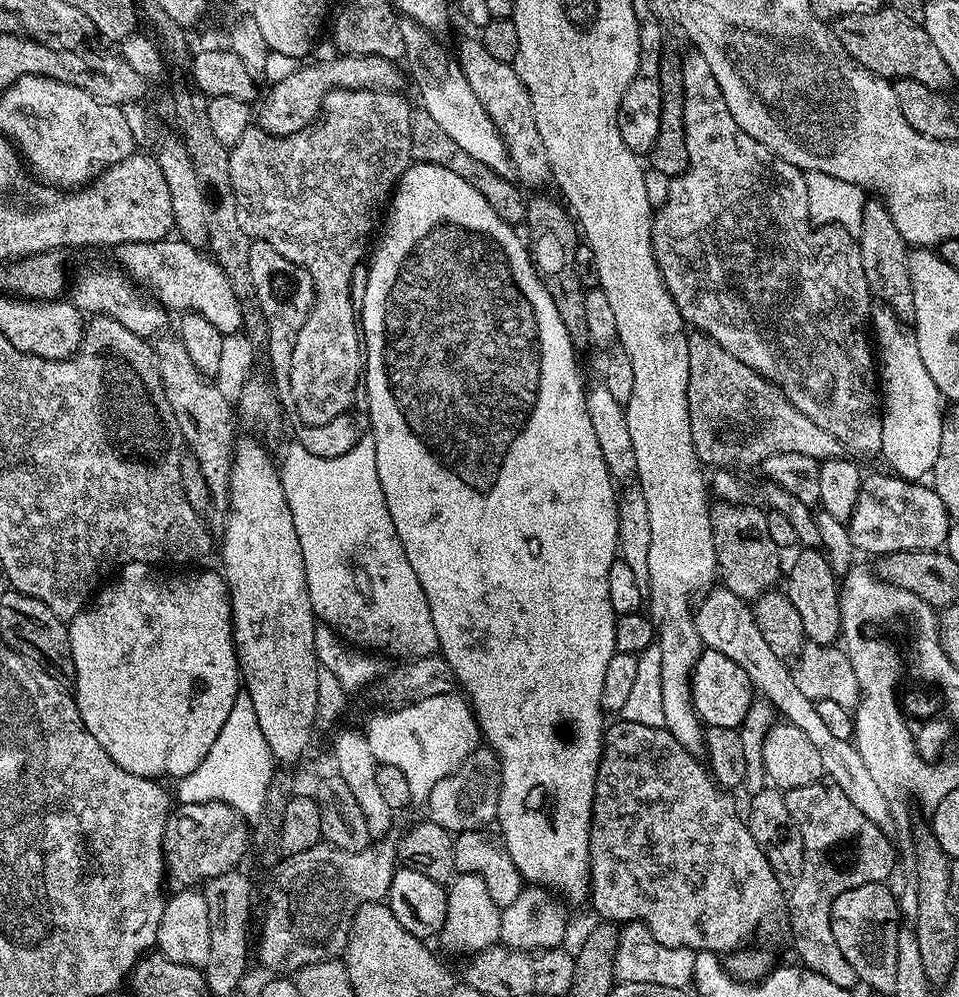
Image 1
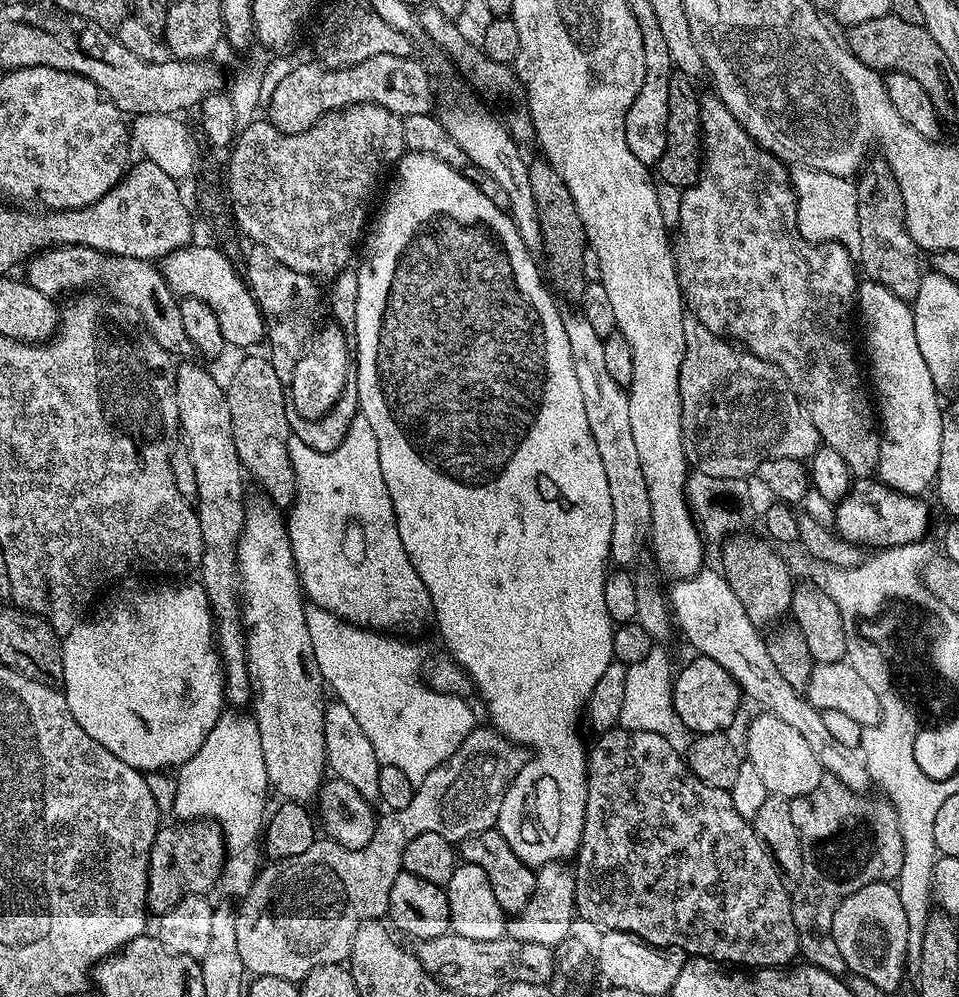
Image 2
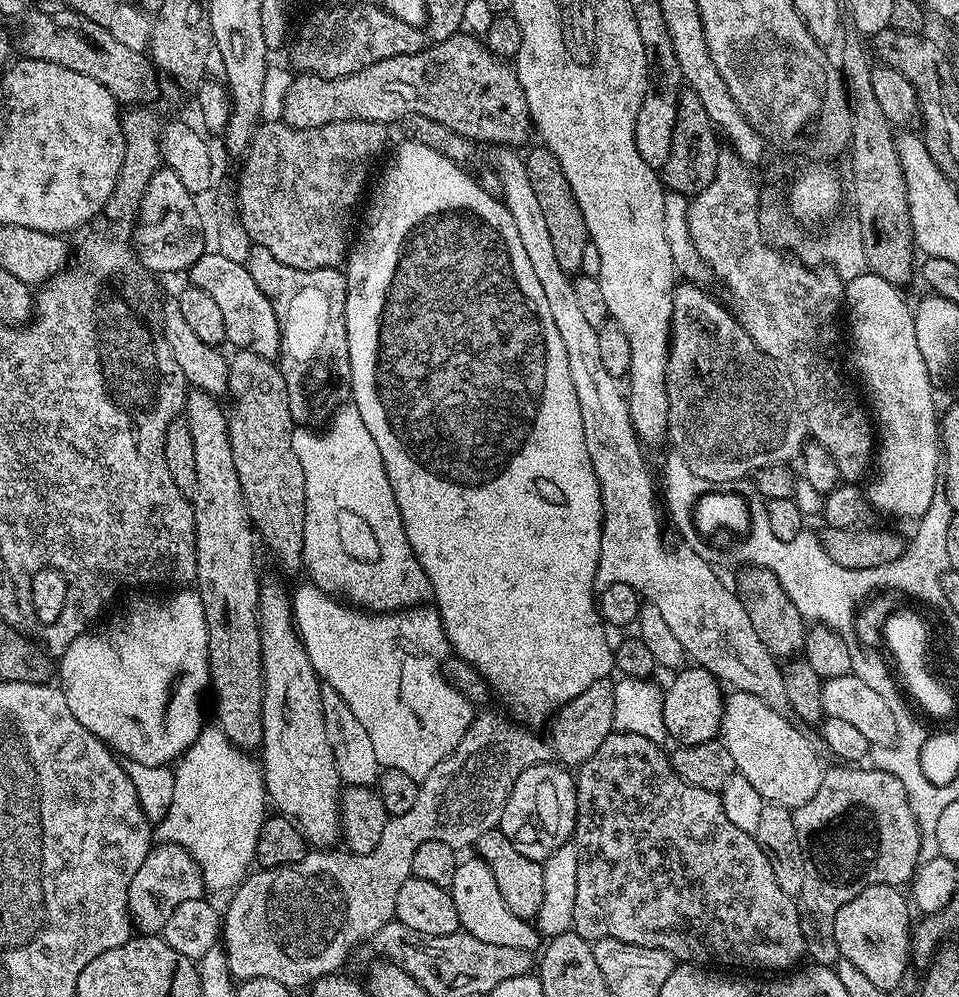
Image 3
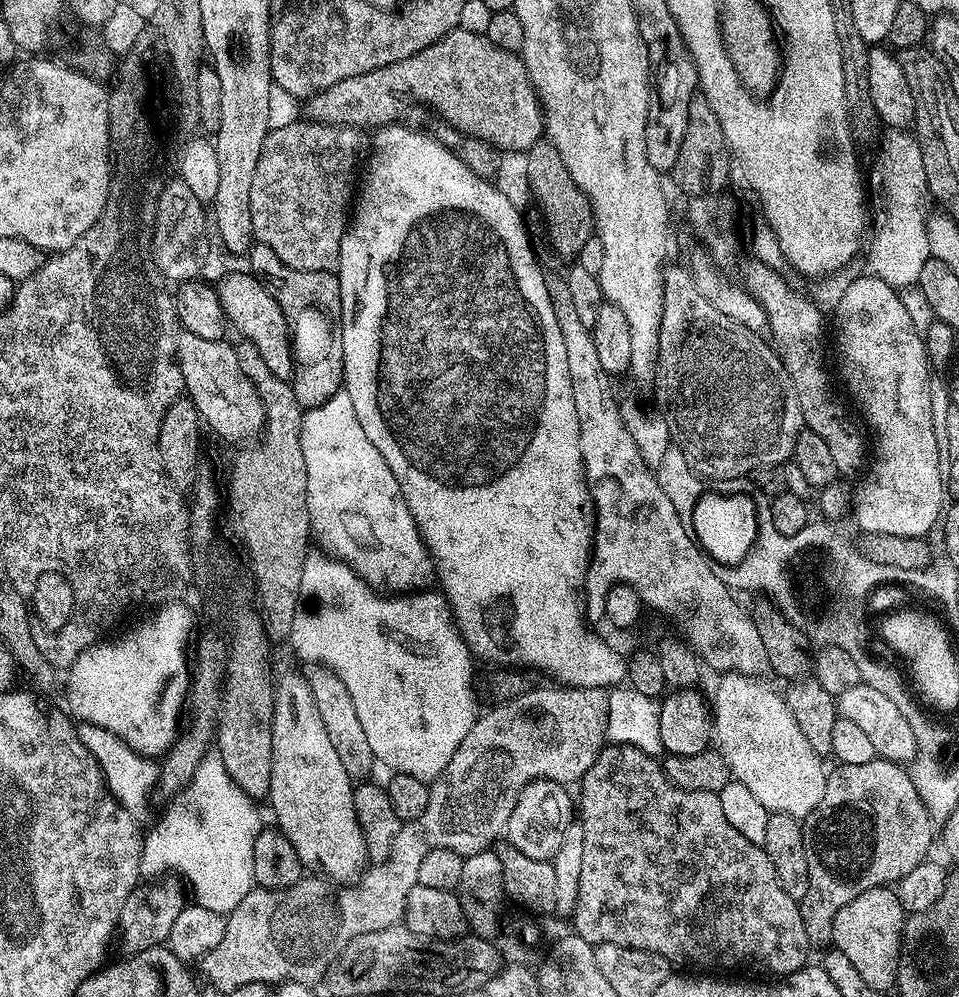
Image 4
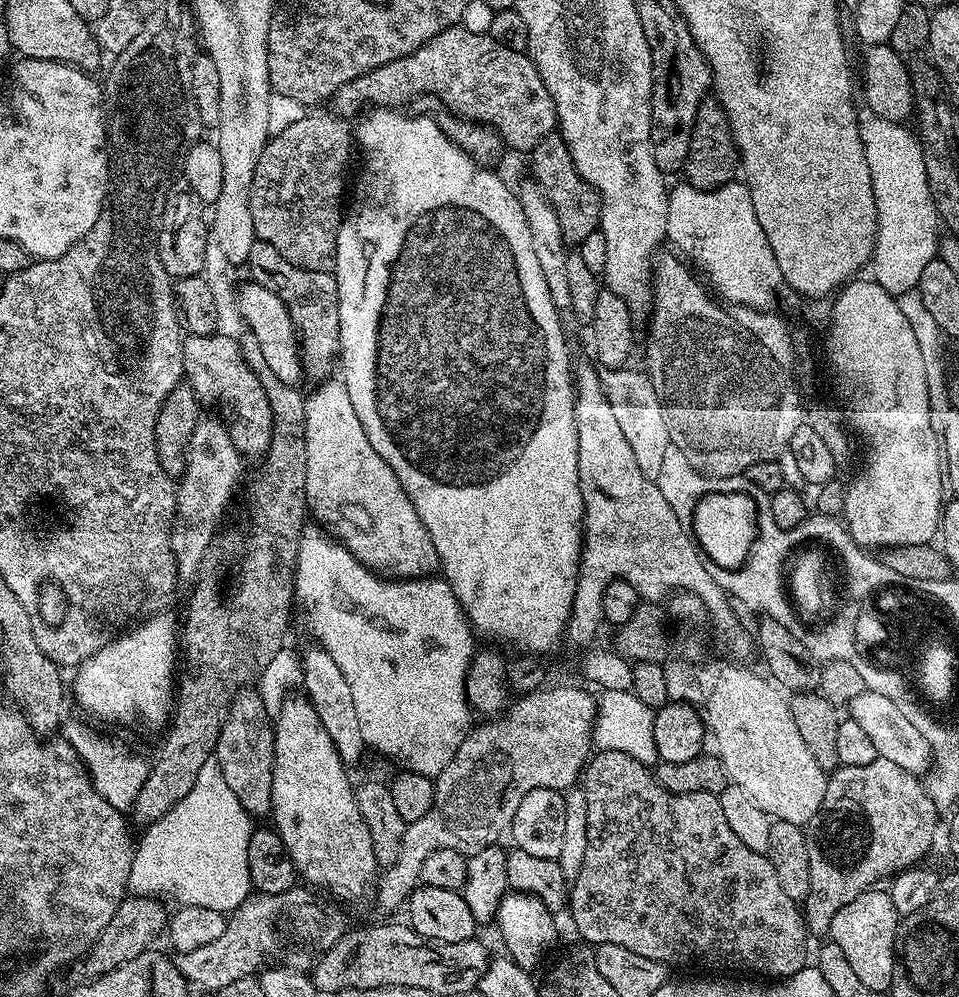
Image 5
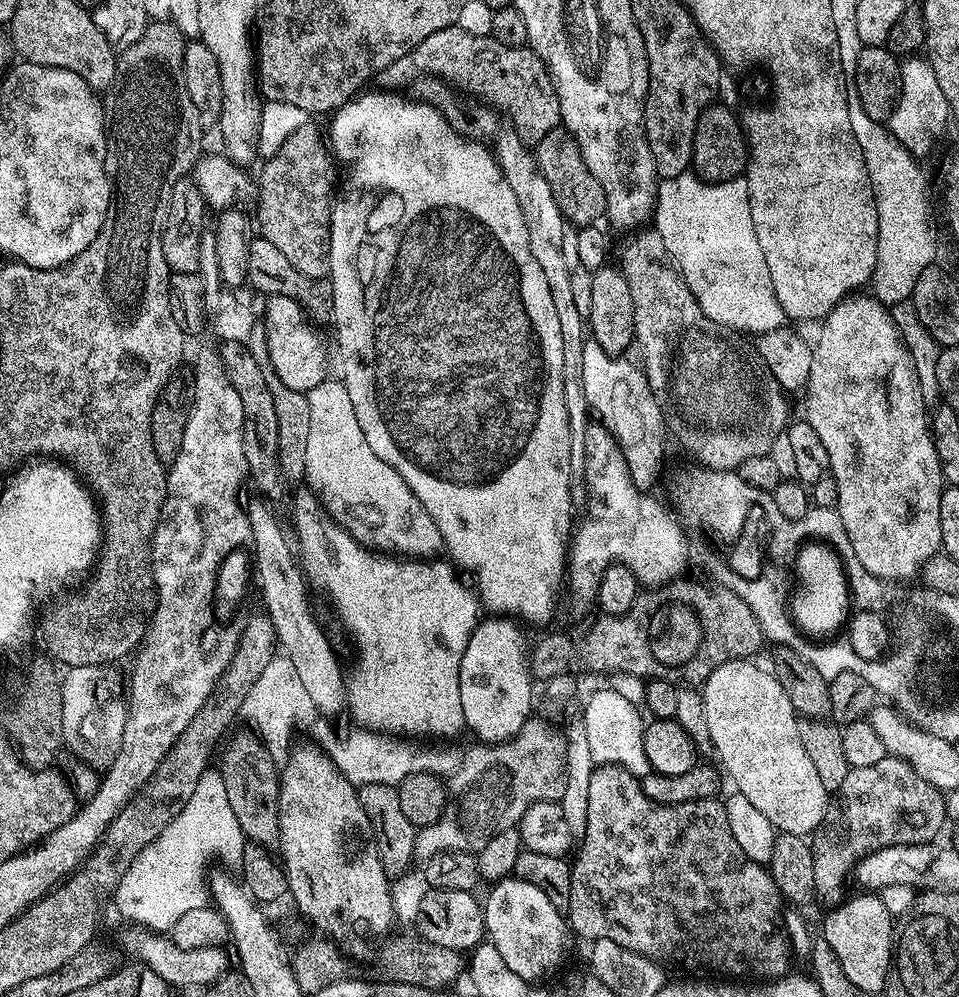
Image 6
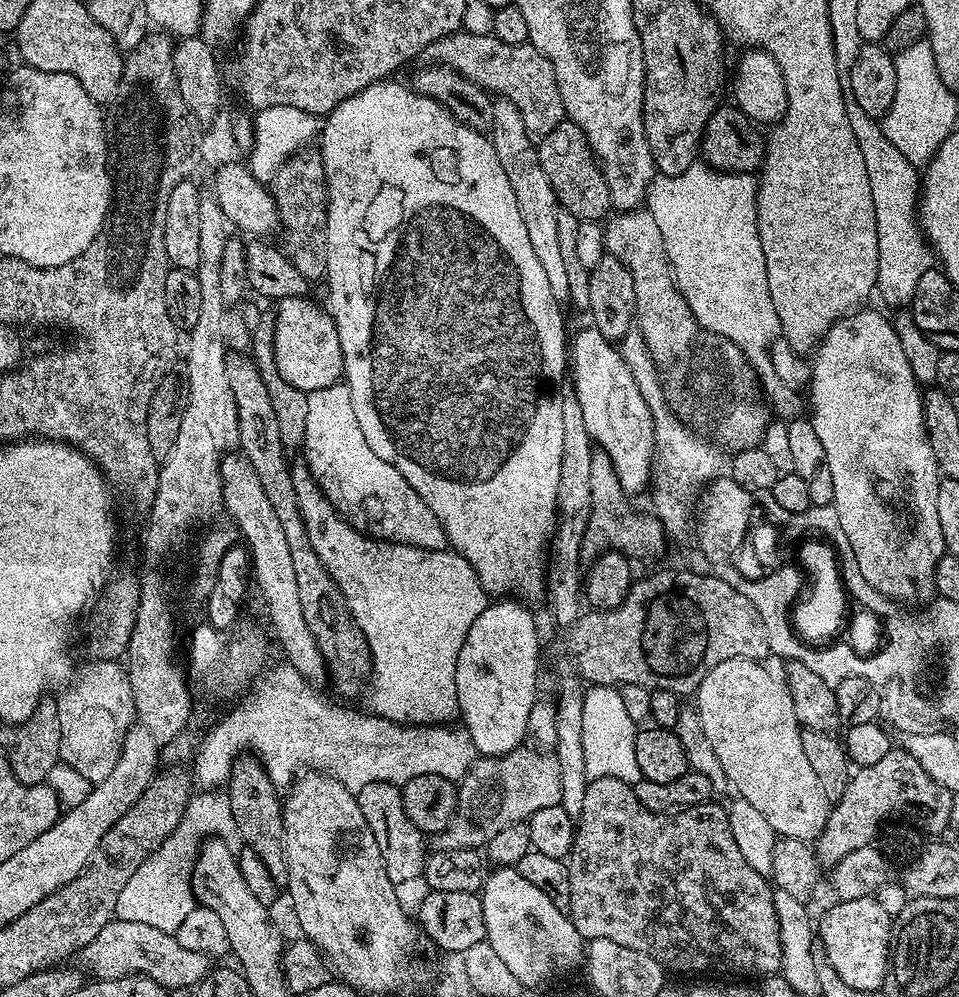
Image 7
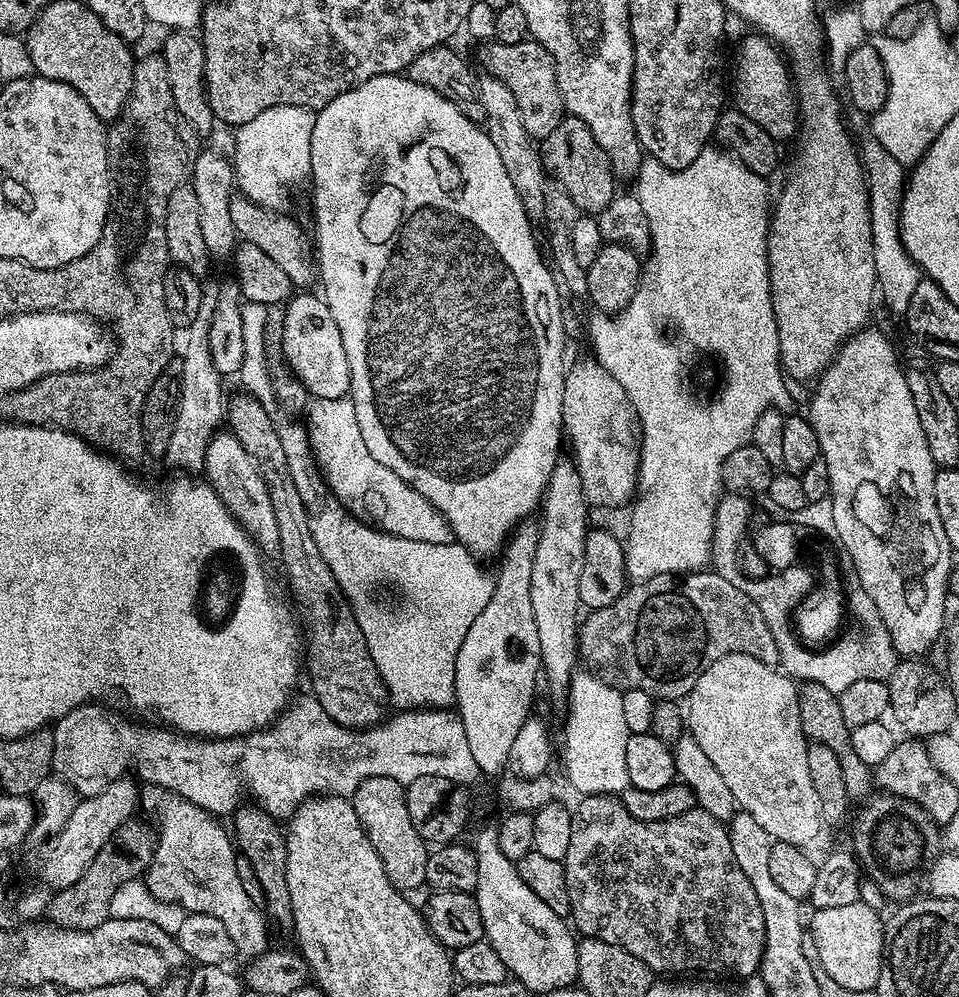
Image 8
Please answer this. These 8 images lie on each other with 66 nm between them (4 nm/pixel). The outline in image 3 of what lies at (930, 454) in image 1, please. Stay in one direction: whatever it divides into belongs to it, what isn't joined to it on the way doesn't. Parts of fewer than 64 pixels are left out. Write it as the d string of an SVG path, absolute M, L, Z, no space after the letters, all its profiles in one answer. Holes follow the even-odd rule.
M865 271L860 277L844 284L843 307L848 312L848 340L852 343L852 364L868 391L867 403L874 417L874 428L878 433L878 455L874 460L876 481L866 488L868 503L873 509L885 512L888 516L924 515L934 495L938 469L942 464L942 445L938 427L936 396L932 393L934 381L926 370L926 358L918 350L916 317L913 305L904 301L899 287L878 274Z

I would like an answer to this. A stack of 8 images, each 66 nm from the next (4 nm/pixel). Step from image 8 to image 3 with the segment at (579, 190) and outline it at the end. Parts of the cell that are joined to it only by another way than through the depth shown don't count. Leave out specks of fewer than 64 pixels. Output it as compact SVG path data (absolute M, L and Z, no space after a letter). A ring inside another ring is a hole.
M537 146L532 153L524 156L524 165L526 175L530 178L530 186L534 190L534 195L538 197L542 215L546 218L558 266L562 266L562 270L566 273L579 273L582 254L590 242L586 230L586 218L574 198L574 190L570 190L570 182L566 182L566 174L562 174L562 166L558 166L558 158L548 148Z

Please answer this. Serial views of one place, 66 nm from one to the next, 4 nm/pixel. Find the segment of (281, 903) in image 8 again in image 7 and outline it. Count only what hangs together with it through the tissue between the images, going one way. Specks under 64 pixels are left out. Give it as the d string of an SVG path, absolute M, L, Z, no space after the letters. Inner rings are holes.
M244 756L233 759L232 772L228 775L226 795L230 802L230 814L234 814L235 835L241 836L243 847L254 850L262 858L266 870L277 882L287 881L288 867L284 861L284 814L282 798L277 785L268 776L268 769L259 759Z

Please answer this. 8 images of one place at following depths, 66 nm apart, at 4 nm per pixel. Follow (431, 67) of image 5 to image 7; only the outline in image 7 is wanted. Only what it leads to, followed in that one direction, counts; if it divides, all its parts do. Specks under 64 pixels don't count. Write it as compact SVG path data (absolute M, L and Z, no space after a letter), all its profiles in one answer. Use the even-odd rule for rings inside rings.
M461 30L426 46L422 56L429 64L444 64L452 68L474 82L483 92L512 102L522 116L526 134L535 142L546 138L554 126L566 119L552 63L531 42L510 46L506 42L498 42L494 35L470 34Z

